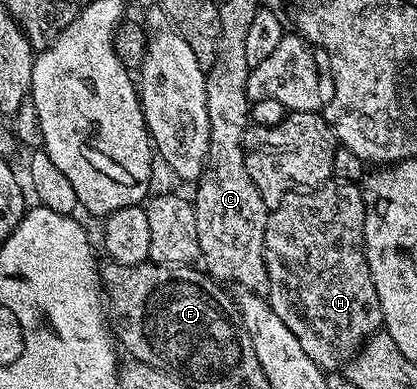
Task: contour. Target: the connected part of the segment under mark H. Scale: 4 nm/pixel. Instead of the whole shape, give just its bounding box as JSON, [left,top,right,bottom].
[263,180,383,372]

